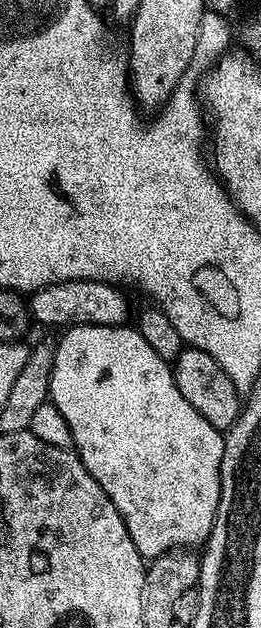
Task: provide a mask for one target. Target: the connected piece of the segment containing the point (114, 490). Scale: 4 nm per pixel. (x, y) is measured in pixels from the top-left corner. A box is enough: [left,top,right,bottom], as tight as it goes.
[48,324,225,560]

